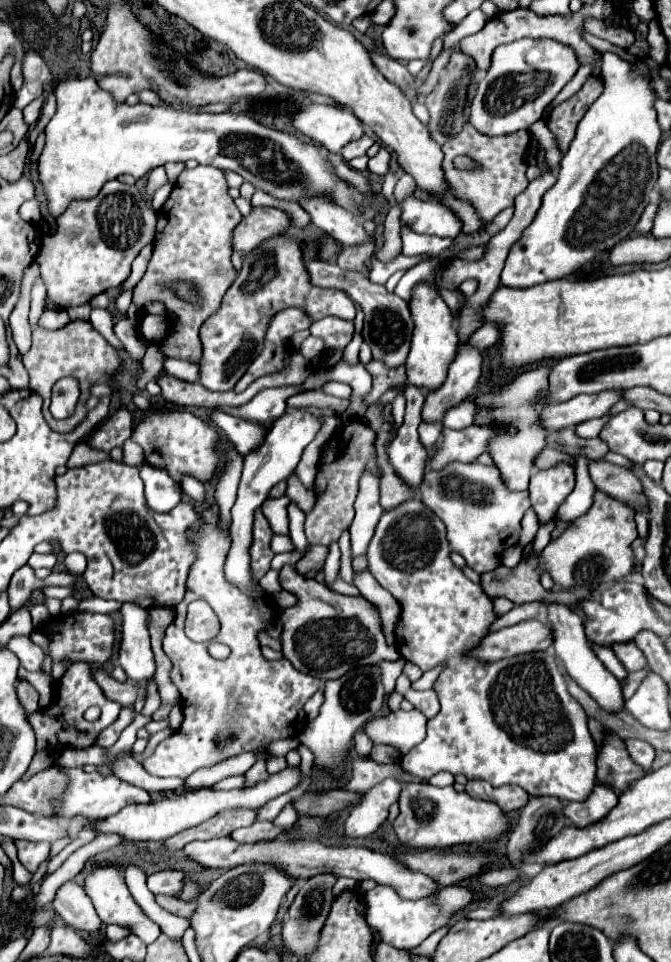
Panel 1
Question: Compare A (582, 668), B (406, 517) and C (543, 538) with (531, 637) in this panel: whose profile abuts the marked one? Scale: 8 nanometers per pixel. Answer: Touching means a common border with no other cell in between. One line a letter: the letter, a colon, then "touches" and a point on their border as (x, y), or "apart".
A: touches (551, 629)
B: touches (505, 656)
C: apart

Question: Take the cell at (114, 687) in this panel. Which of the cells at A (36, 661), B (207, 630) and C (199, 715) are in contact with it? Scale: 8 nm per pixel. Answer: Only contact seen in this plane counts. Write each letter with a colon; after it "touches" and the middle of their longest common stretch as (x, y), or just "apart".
A: apart
B: apart
C: apart

